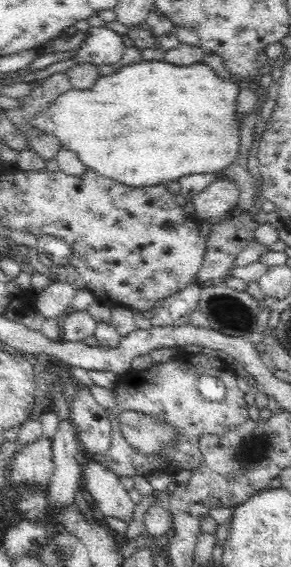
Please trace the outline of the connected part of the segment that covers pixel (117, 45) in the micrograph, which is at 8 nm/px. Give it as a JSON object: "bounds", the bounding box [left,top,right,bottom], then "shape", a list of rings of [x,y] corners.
{"bounds":[75,27,125,65],"shape":[[[90,27],[78,49],[75,50],[75,61],[79,64],[115,65],[123,55],[125,45],[119,34],[105,28]]]}

